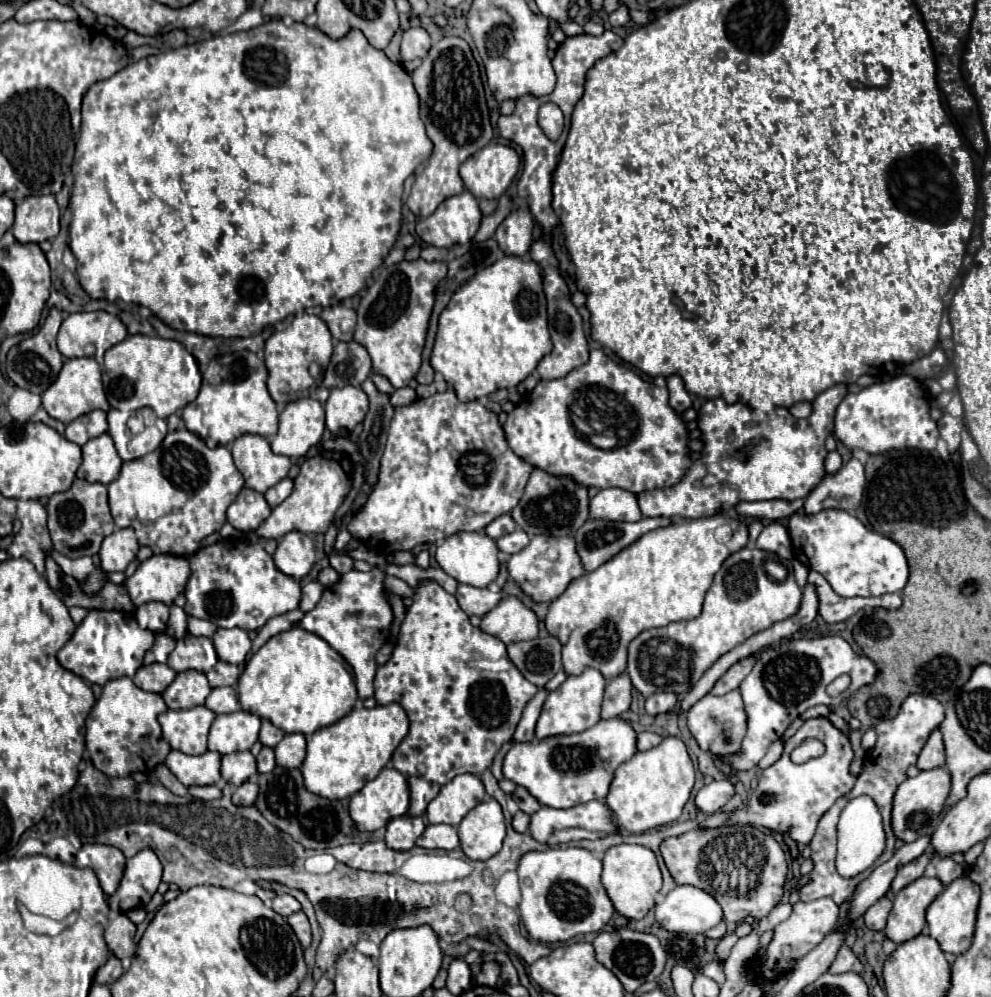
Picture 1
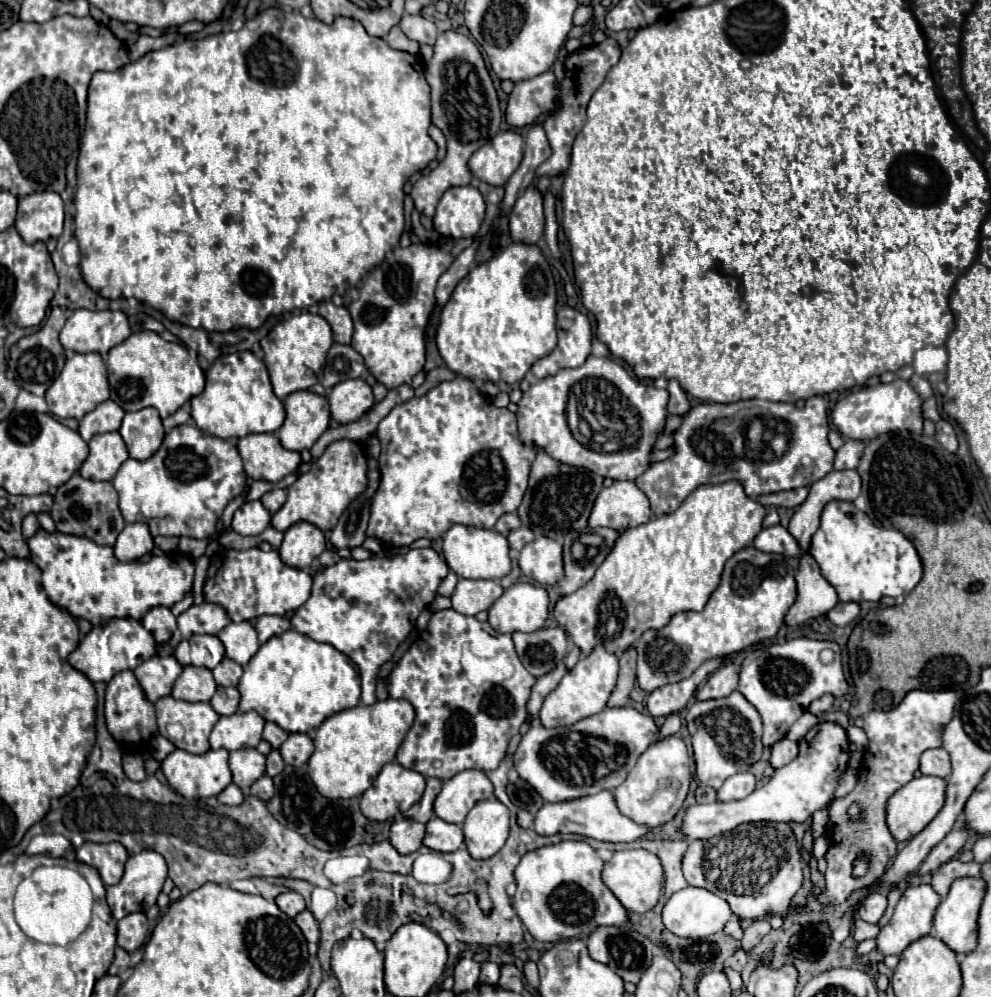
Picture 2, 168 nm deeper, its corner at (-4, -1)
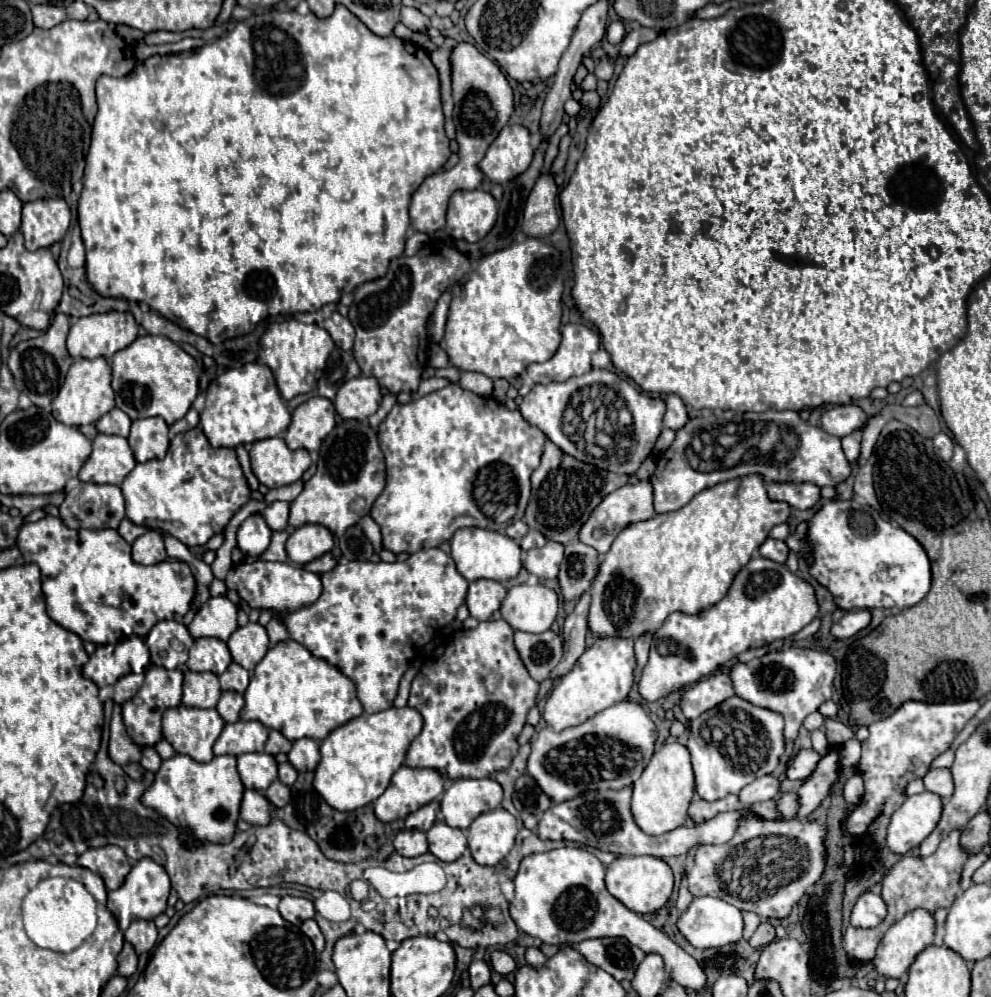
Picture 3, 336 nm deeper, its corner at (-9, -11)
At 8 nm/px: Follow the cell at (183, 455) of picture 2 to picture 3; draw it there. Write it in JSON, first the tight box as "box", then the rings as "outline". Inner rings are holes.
{"box":[121,426,249,546],"outline":[[[197,426],[193,430],[187,430],[183,434],[177,434],[171,440],[171,446],[167,450],[167,456],[161,460],[149,460],[143,464],[137,464],[131,474],[121,484],[123,498],[125,498],[125,508],[127,508],[127,518],[135,524],[145,524],[145,526],[157,526],[175,536],[179,542],[185,546],[205,546],[215,534],[219,534],[233,514],[249,502],[249,484],[247,478],[241,470],[241,464],[235,456],[233,448],[213,448],[203,430]]]}

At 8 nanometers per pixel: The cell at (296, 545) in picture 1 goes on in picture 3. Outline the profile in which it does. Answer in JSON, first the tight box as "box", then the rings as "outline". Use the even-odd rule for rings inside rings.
{"box":[287,524,333,566],"outline":[[[303,524],[287,540],[287,556],[293,564],[303,566],[333,548],[333,534],[321,524]]]}

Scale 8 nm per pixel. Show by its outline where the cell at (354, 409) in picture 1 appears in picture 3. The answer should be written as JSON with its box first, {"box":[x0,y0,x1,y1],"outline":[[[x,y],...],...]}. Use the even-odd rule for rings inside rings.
{"box":[335,376,381,420],"outline":[[[359,376],[347,380],[335,398],[335,410],[341,418],[365,420],[369,418],[381,402],[381,388],[375,376]]]}

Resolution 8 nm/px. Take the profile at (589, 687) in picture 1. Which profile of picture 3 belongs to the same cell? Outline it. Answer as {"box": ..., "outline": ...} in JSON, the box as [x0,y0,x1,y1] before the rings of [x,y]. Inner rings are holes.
{"box":[543,638,635,730],"outline":[[[595,638],[595,642],[581,654],[579,662],[555,684],[547,698],[543,718],[553,730],[565,730],[569,726],[583,724],[597,712],[627,698],[635,682],[635,652],[633,638]]]}

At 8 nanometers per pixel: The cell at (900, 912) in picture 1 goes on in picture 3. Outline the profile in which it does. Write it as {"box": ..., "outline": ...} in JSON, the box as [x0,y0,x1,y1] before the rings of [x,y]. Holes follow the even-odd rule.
{"box":[873,910,935,978],"outline":[[[913,910],[905,914],[899,922],[895,922],[883,936],[877,948],[877,956],[873,960],[875,970],[883,978],[903,978],[909,970],[909,966],[915,962],[917,954],[921,954],[927,946],[931,946],[935,940],[935,920],[929,912],[925,910]]]}

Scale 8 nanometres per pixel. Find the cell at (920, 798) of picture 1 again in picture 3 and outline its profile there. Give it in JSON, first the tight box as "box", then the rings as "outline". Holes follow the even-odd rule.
{"box":[885,792,941,854],"outline":[[[933,792],[909,796],[891,816],[885,844],[895,854],[907,854],[919,846],[941,818],[941,798]]]}

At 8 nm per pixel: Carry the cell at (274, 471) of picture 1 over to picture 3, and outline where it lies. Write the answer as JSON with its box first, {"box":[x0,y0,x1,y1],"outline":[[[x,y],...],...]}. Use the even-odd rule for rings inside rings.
{"box":[251,438,311,488],"outline":[[[265,438],[253,442],[251,470],[267,488],[279,488],[297,482],[311,466],[307,450],[289,450],[283,438]]]}

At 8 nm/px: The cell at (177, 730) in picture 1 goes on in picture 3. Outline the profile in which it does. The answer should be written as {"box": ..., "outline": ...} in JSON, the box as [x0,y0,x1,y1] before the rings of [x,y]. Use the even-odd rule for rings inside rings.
{"box":[163,708,225,762],"outline":[[[169,708],[163,714],[163,736],[179,754],[187,754],[197,762],[213,760],[213,744],[225,722],[215,708]]]}

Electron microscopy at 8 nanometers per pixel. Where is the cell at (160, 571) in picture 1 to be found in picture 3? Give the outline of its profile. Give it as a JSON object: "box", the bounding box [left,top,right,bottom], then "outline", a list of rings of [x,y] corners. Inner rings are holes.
{"box":[17,516,195,646],"outline":[[[45,516],[39,522],[31,522],[21,528],[17,546],[25,562],[33,562],[41,568],[47,614],[59,626],[97,646],[115,644],[131,636],[147,636],[149,630],[161,620],[181,622],[195,596],[195,578],[185,562],[173,560],[141,566],[131,560],[131,544],[125,542],[117,530],[67,530],[61,518]]]}

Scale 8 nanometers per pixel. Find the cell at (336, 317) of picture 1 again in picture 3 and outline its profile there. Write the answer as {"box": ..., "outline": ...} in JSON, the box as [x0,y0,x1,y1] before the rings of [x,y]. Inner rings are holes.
{"box":[319,312,355,350],"outline":[[[333,312],[327,320],[319,322],[321,328],[325,328],[333,342],[343,348],[343,350],[351,350],[353,348],[353,340],[355,340],[355,330],[351,326],[351,322],[347,318],[343,318],[339,312]]]}

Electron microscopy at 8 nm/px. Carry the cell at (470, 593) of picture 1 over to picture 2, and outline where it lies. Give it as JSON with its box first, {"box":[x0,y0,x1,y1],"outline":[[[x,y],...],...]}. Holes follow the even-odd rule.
{"box":[452,578,502,616],"outline":[[[460,578],[452,594],[452,608],[460,614],[476,616],[482,610],[488,610],[498,596],[502,596],[502,586],[494,580],[464,580]]]}

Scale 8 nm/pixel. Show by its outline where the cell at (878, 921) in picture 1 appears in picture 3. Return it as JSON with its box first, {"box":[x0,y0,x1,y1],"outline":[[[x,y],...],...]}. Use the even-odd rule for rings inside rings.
{"box":[851,892,887,928],"outline":[[[863,892],[851,912],[851,926],[857,928],[875,928],[887,914],[887,906],[879,894]]]}

